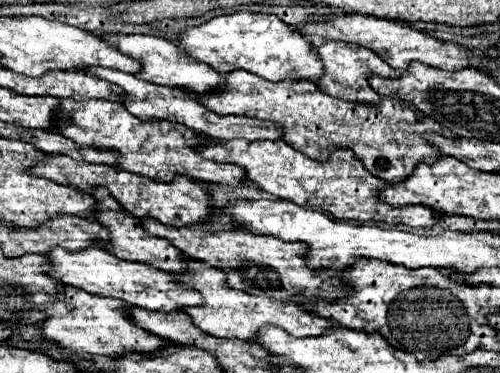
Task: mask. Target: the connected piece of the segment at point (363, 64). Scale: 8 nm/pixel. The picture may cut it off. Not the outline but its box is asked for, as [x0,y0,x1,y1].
[315,41,401,103]

